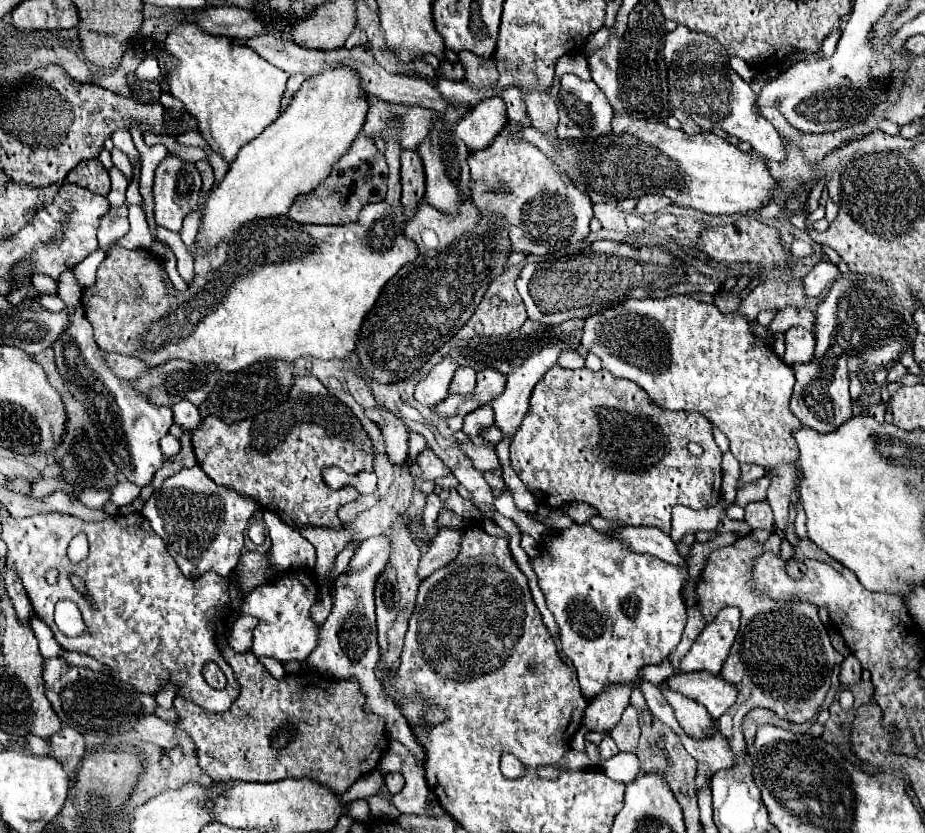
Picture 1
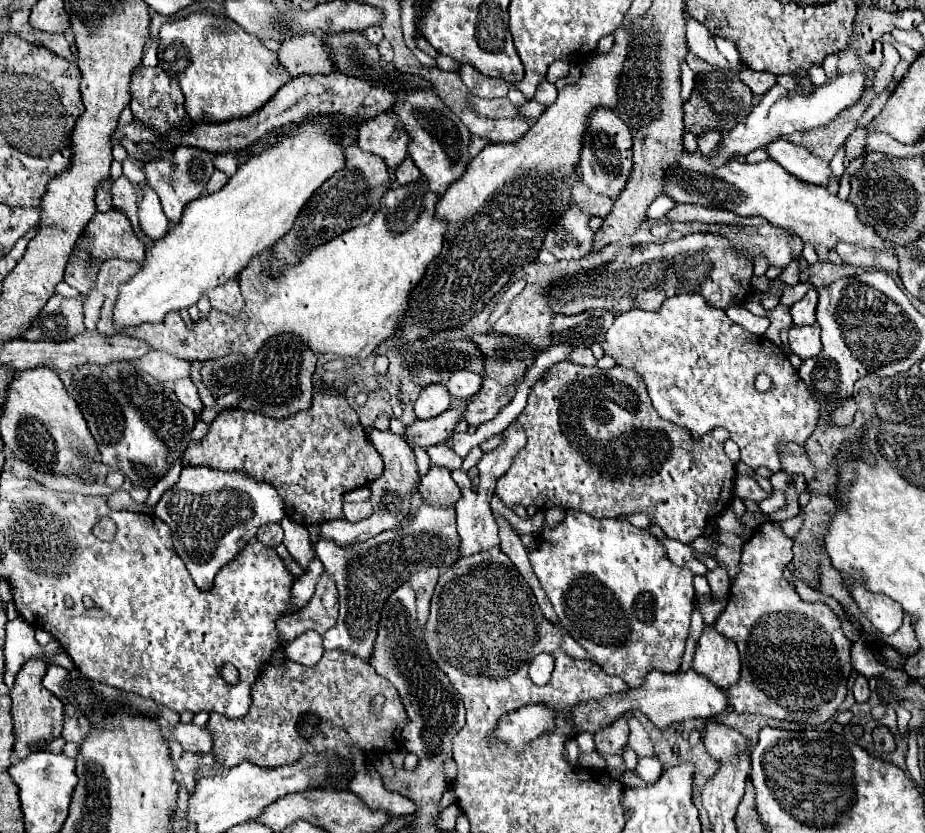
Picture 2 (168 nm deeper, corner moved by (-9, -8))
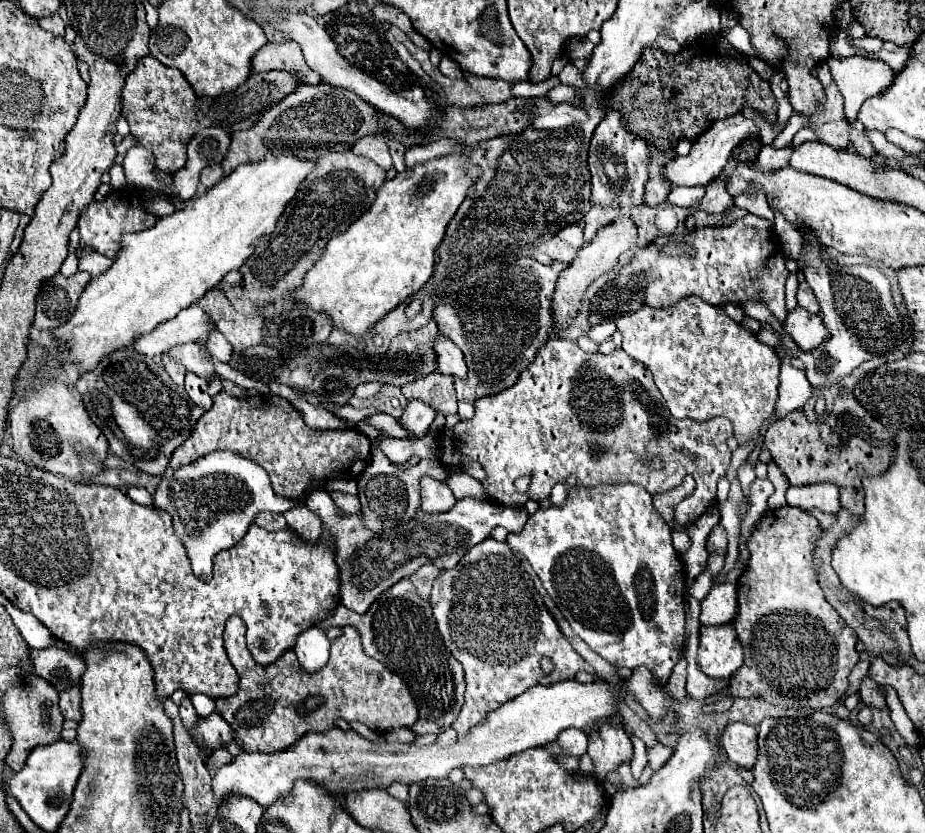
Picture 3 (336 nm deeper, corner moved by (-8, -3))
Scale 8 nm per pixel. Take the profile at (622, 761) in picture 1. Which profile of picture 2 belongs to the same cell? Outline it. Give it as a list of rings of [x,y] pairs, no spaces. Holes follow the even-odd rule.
[[[639,758],[637,768],[635,768],[633,772],[635,772],[643,782],[651,784],[651,782],[655,782],[655,780],[661,776],[663,768],[661,768],[661,764],[659,764],[657,758]]]

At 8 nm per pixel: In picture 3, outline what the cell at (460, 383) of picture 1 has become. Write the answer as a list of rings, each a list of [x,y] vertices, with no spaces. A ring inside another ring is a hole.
[[[438,333],[434,339],[434,353],[436,353],[436,367],[438,371],[446,373],[446,375],[458,375],[458,377],[466,377],[466,361],[462,351],[454,345],[454,341],[450,341],[446,335]]]

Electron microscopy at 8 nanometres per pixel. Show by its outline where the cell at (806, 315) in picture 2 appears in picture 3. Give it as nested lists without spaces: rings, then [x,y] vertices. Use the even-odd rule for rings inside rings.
[[[806,281],[800,283],[800,287],[798,287],[798,305],[804,307],[806,311],[810,311],[810,313],[820,313],[818,299],[814,297],[814,293],[812,293],[812,289]]]

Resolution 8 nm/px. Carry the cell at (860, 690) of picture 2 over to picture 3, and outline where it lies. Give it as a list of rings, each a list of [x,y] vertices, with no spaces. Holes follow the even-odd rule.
[[[866,677],[866,679],[862,681],[862,687],[860,687],[860,699],[862,699],[866,705],[878,707],[878,709],[888,709],[884,689],[882,689],[878,683],[874,683],[870,677]]]

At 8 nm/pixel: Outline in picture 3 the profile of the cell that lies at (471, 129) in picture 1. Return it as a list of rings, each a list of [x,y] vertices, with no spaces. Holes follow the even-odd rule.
[[[558,85],[546,97],[552,103],[564,103],[564,101],[570,103],[574,99],[574,95],[576,95],[576,87],[574,85]]]

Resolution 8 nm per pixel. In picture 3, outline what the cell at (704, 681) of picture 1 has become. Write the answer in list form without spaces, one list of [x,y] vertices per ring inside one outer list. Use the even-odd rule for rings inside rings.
[[[636,667],[634,675],[616,687],[608,681],[594,681],[582,685],[578,681],[560,681],[552,685],[534,685],[516,699],[500,705],[496,711],[490,711],[488,717],[474,725],[468,735],[454,741],[448,747],[434,745],[416,745],[416,743],[388,743],[388,741],[368,741],[356,731],[342,731],[332,727],[326,733],[306,733],[294,747],[288,747],[282,753],[240,753],[234,761],[220,767],[214,775],[212,789],[214,797],[220,803],[226,795],[248,795],[262,807],[276,803],[278,797],[288,795],[296,779],[312,779],[330,793],[350,793],[364,789],[386,789],[392,783],[414,785],[424,779],[444,779],[456,767],[466,765],[490,765],[502,761],[514,753],[542,747],[556,741],[558,733],[568,727],[584,729],[586,723],[604,719],[618,711],[618,701],[622,691],[634,695],[640,705],[650,713],[654,721],[662,719],[672,705],[672,697],[664,691],[664,685],[654,679],[646,667]]]

